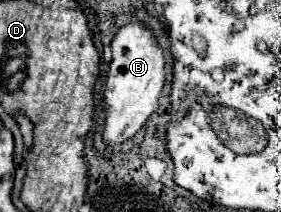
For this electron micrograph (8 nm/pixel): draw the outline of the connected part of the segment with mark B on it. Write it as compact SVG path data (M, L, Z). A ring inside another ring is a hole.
M125 24L111 42L113 60L109 64L109 74L105 80L105 102L107 120L103 138L107 144L115 146L123 140L135 136L147 118L157 110L159 96L165 86L165 52L157 42L155 32L143 24Z

